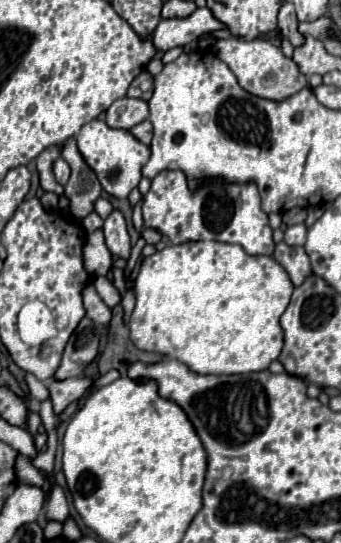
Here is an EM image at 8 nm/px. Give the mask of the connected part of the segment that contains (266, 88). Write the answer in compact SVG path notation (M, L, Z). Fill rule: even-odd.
M218 39L212 51L230 67L230 71L236 75L240 87L256 97L270 99L270 101L282 101L294 97L298 91L308 87L306 75L298 71L298 65L288 59L280 47L276 47L270 41L240 41L240 39Z

